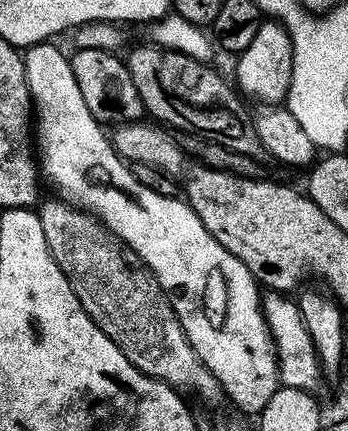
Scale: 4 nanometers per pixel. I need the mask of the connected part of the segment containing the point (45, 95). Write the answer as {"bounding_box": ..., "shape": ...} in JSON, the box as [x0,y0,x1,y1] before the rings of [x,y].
{"bounding_box":[24,43,280,415],"shape":[[[39,43],[29,46],[25,50],[24,60],[26,63],[26,78],[28,79],[28,87],[30,88],[30,99],[32,102],[32,113],[36,118],[36,157],[40,162],[41,172],[58,188],[57,196],[61,200],[69,201],[70,204],[85,209],[87,213],[97,215],[102,224],[154,274],[154,278],[160,283],[160,287],[169,297],[172,307],[176,311],[176,315],[180,319],[180,323],[184,327],[184,331],[188,335],[188,339],[192,343],[192,347],[196,351],[196,355],[208,367],[208,371],[212,371],[212,375],[216,375],[216,379],[222,385],[222,392],[227,398],[230,397],[239,405],[241,412],[246,415],[261,414],[262,409],[272,399],[272,395],[280,388],[278,380],[278,354],[274,352],[274,338],[270,335],[270,328],[266,325],[266,320],[262,314],[262,299],[260,296],[260,286],[254,277],[248,271],[248,267],[244,267],[244,263],[240,263],[240,259],[236,259],[236,255],[232,255],[232,251],[224,251],[224,247],[220,247],[220,243],[216,239],[212,239],[212,235],[204,227],[204,223],[200,223],[200,219],[196,215],[196,211],[190,208],[185,200],[179,199],[177,196],[165,197],[156,191],[152,191],[148,187],[135,184],[134,189],[130,189],[125,193],[122,189],[105,189],[102,186],[102,173],[123,173],[128,169],[127,162],[118,156],[114,150],[111,138],[105,133],[103,126],[92,115],[92,111],[88,111],[88,103],[84,103],[84,95],[80,95],[80,86],[76,84],[76,79],[72,75],[72,67],[70,66],[70,58],[60,55],[60,52],[50,43]]]}

